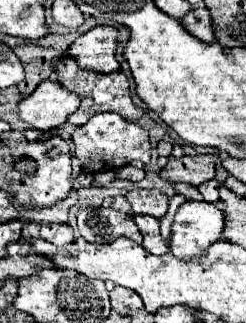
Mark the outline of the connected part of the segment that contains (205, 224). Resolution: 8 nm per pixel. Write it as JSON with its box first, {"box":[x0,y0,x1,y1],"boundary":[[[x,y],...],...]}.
{"box":[169,201,225,259],"boundary":[[[185,201],[175,213],[175,219],[173,219],[171,225],[169,249],[179,259],[199,257],[199,255],[203,255],[207,251],[207,247],[211,243],[221,239],[223,225],[225,225],[225,215],[223,215],[221,209],[217,209],[217,205],[207,203],[207,201]]]}

